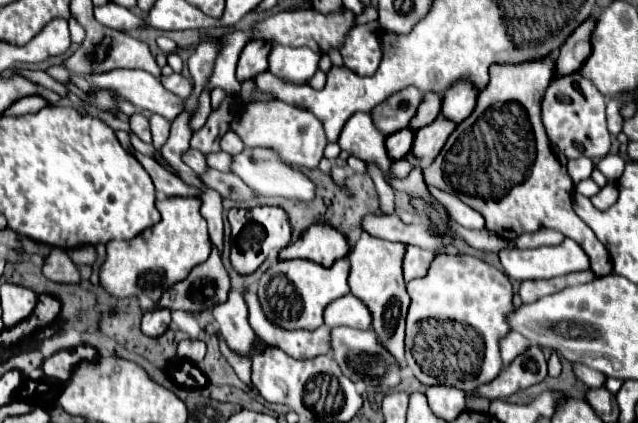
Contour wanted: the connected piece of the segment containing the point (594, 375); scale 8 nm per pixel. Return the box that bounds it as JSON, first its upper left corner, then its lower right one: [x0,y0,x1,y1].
[572,363,606,387]

